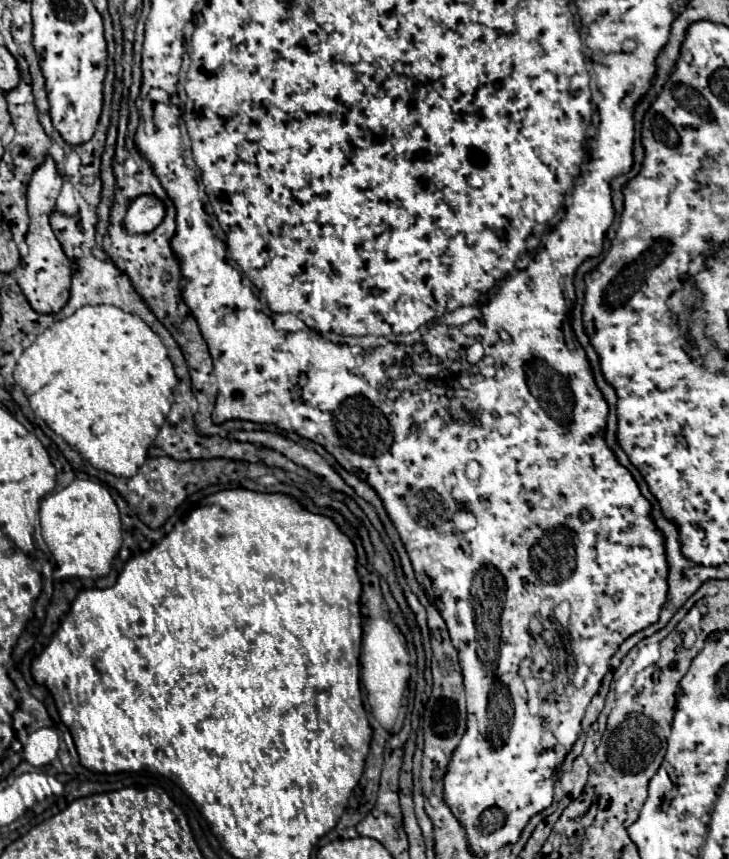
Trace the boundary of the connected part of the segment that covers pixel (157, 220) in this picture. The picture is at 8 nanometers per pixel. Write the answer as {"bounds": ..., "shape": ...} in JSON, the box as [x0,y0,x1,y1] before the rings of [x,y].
{"bounds":[125,196,165,234],"shape":[[[139,196],[131,202],[127,216],[125,216],[125,228],[131,234],[145,234],[155,230],[163,220],[165,204],[157,196]]]}

